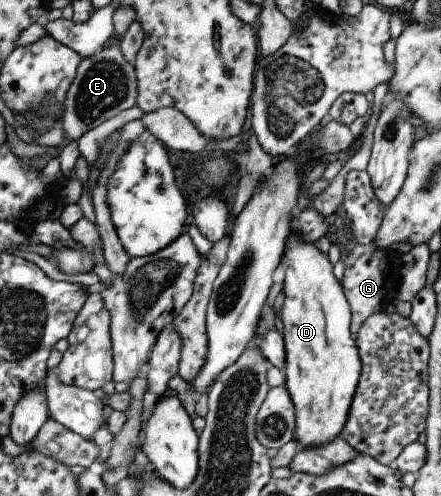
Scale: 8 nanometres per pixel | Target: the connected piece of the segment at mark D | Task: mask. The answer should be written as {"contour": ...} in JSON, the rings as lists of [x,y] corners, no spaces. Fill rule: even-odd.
{"contour":[[[294,228],[290,241],[286,244],[286,254],[282,258],[282,266],[284,268],[284,281],[283,281],[283,293],[285,294],[285,300],[283,308],[281,310],[280,318],[283,321],[283,336],[285,337],[286,344],[286,375],[287,375],[287,388],[292,396],[294,405],[296,406],[296,416],[298,416],[295,438],[302,444],[303,448],[314,448],[314,446],[321,446],[322,444],[330,444],[334,442],[336,438],[341,437],[342,430],[345,430],[346,424],[350,419],[350,410],[353,409],[354,396],[357,394],[359,383],[361,382],[363,364],[361,360],[361,354],[358,350],[358,344],[356,344],[356,338],[352,336],[352,308],[350,307],[349,299],[346,297],[345,288],[343,284],[340,284],[334,276],[334,264],[328,260],[327,254],[322,253],[319,248],[313,244],[313,242],[306,242],[306,238],[302,234],[298,234],[298,230]]]}

